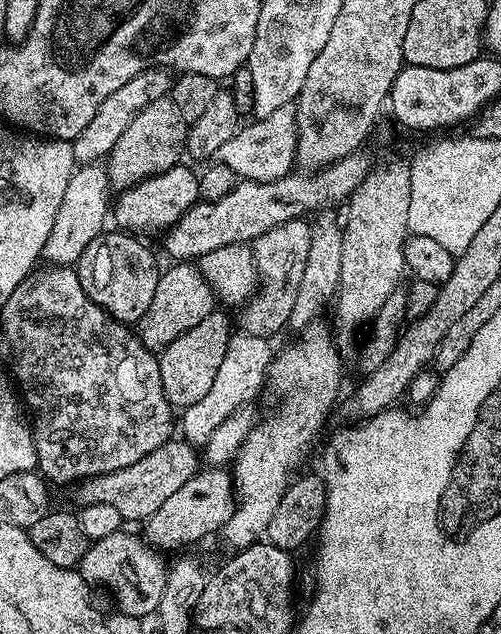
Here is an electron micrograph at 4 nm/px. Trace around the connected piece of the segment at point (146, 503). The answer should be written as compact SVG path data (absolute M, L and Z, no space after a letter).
M178 436L171 442L159 441L155 450L148 452L148 456L136 460L136 464L128 468L120 468L111 474L97 474L94 478L81 479L73 487L77 505L84 507L97 502L112 504L112 508L116 508L116 512L120 512L120 516L127 523L145 523L146 519L152 516L152 512L156 512L156 508L160 508L160 504L168 500L168 496L173 496L183 484L188 484L188 480L192 480L192 476L198 473L200 454L194 450L197 450L195 443Z

